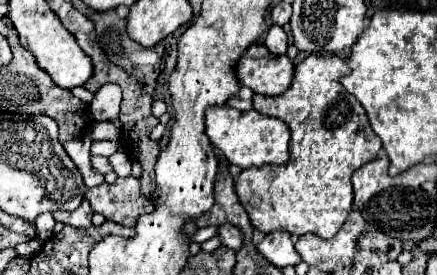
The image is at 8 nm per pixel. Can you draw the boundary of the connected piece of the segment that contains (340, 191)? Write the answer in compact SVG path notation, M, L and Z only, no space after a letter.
M308 55L304 61L300 61L294 67L294 79L286 93L276 97L254 95L256 111L282 119L292 131L290 161L286 165L248 167L236 177L234 191L240 197L240 203L246 209L254 229L262 233L284 229L294 237L300 237L304 233L314 233L322 239L332 239L342 227L342 223L346 221L352 209L350 177L358 167L372 161L382 149L380 139L376 137L376 133L368 123L364 107L354 95L346 93L346 89L338 81L342 75L348 75L348 73L350 73L350 67L338 55Z

